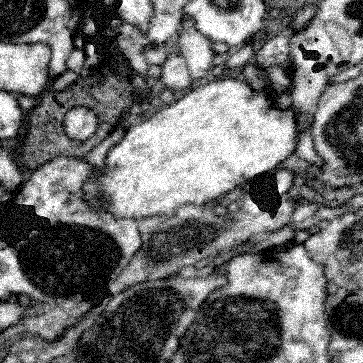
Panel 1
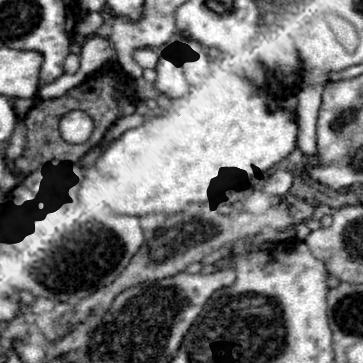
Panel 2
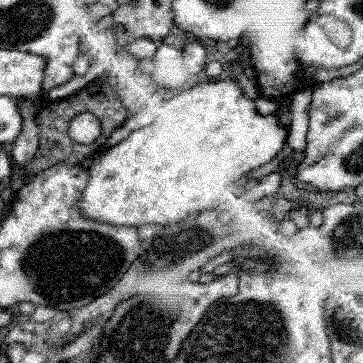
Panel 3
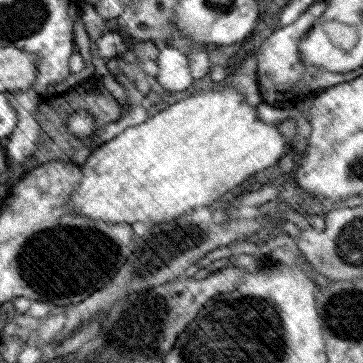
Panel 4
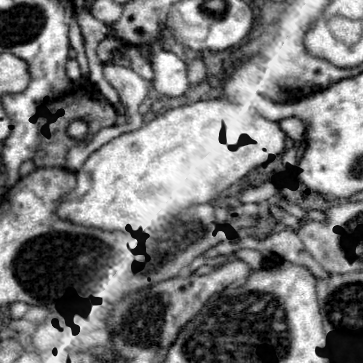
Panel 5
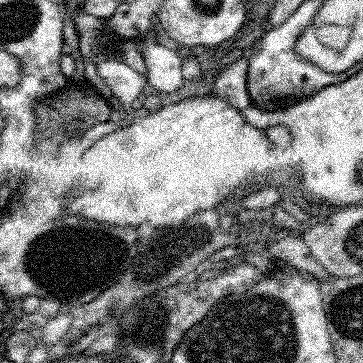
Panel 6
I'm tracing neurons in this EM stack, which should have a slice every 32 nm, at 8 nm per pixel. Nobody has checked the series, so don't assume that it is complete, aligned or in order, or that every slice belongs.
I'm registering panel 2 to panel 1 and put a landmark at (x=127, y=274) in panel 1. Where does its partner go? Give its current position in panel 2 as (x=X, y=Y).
(x=131, y=270)

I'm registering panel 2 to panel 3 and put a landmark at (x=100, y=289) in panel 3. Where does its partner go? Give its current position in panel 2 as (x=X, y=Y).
(x=100, y=280)

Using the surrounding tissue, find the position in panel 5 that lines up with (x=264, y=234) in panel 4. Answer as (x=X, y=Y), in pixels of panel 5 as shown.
(x=268, y=229)

